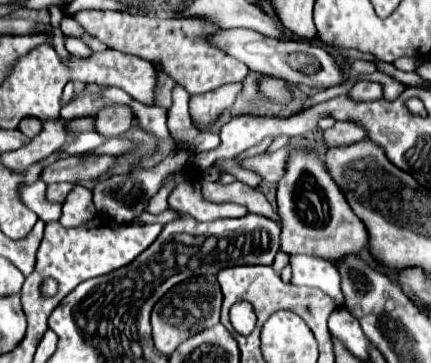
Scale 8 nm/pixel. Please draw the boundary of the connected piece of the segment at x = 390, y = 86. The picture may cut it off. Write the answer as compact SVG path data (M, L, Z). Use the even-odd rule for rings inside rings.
M380 71L372 73L368 79L370 79L370 81L378 81L378 83L384 87L384 97L386 97L388 101L394 101L394 99L406 89L404 83L396 81L394 77L390 77L390 75L386 75L386 73L380 73Z

